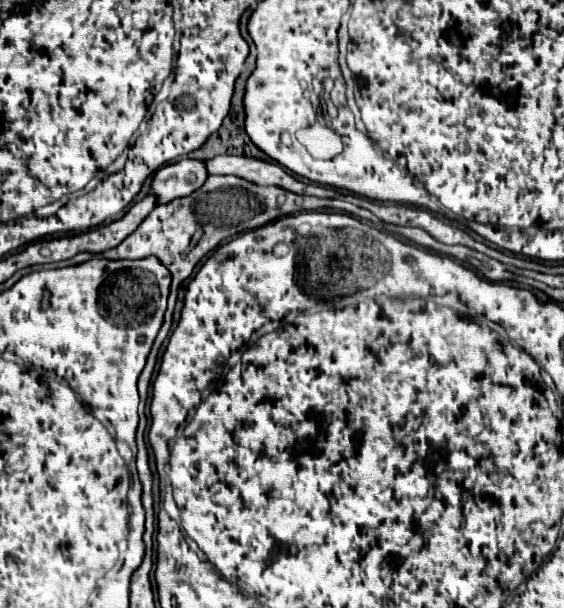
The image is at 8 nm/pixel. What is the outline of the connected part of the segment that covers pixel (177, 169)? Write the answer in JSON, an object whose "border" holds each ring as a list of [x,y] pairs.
{"border":[[[187,158],[161,168],[155,174],[151,190],[153,194],[157,194],[159,204],[163,204],[163,202],[171,202],[173,198],[189,196],[191,192],[195,192],[205,184],[207,176],[209,172],[207,172],[205,160]]]}

